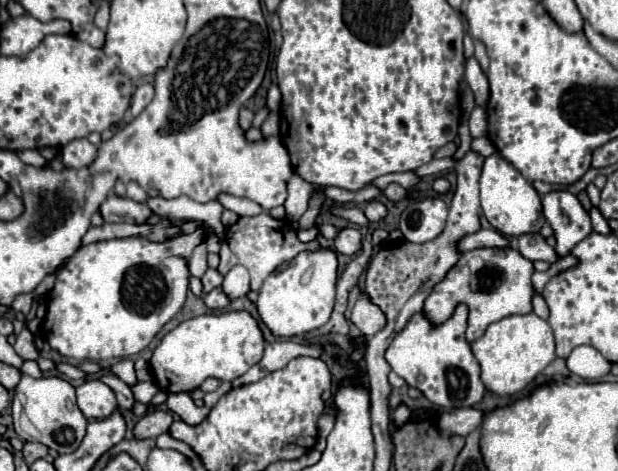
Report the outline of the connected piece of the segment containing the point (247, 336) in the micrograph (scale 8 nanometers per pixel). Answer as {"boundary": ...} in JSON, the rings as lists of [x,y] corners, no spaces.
{"boundary":[[[249,312],[203,314],[181,322],[161,338],[149,360],[153,382],[161,392],[193,392],[203,380],[235,380],[243,376],[263,356],[265,340],[257,320]]]}

